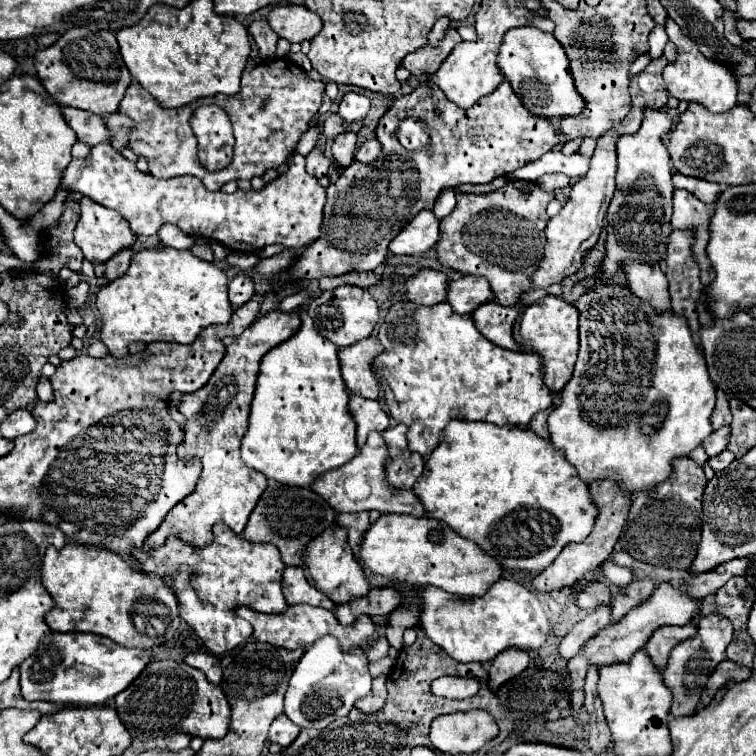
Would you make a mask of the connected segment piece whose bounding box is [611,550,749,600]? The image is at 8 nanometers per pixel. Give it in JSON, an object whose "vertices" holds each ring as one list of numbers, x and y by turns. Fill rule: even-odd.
{"vertices":[[623,550,613,552,611,558,617,564,627,566,633,572,635,578,651,578,651,580,655,580,655,584,669,582,675,588,683,588,689,596,699,598,699,600,709,596,709,594,715,594,729,578,745,576,747,568,749,568,749,558,737,558,737,560,731,560,731,562,725,562,725,564,717,566,711,572,705,572,705,574,699,574,699,576,691,576,687,570,681,572,681,570,673,570,673,568,651,566,651,564,639,562,639,560,631,558]]}

